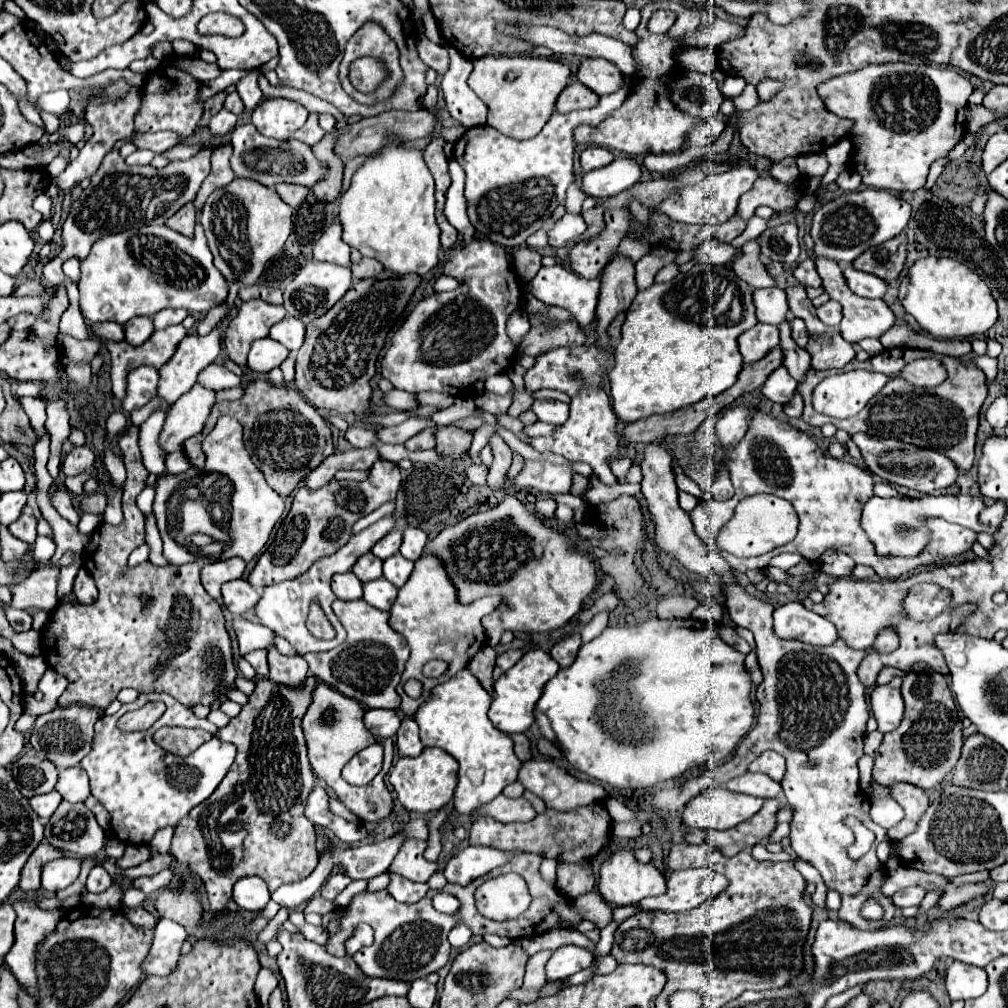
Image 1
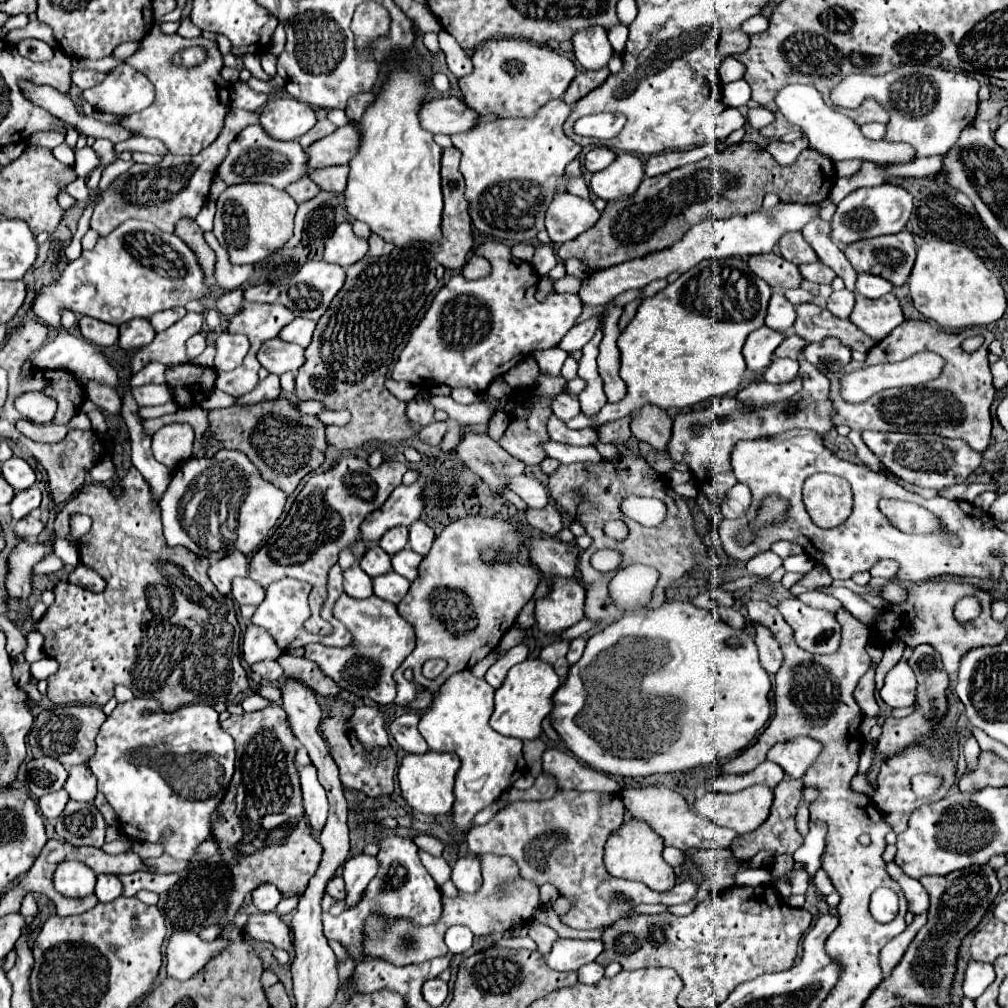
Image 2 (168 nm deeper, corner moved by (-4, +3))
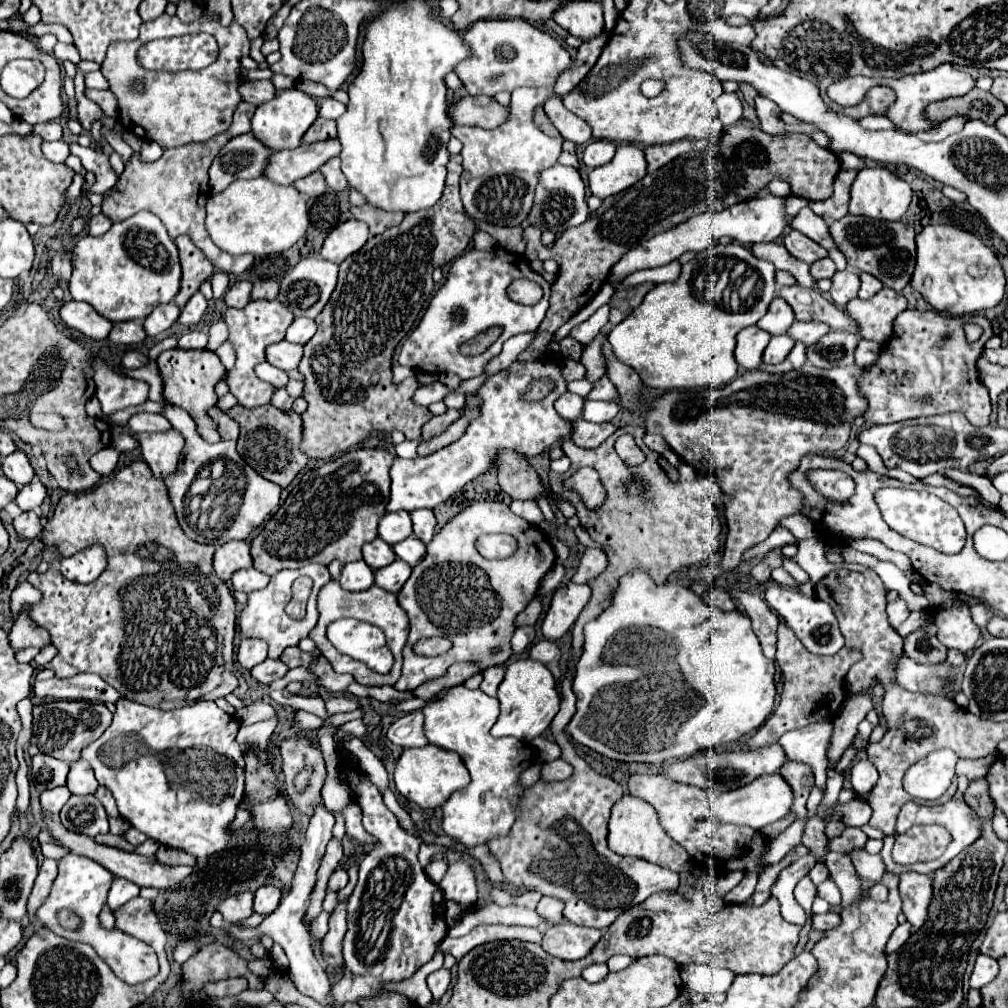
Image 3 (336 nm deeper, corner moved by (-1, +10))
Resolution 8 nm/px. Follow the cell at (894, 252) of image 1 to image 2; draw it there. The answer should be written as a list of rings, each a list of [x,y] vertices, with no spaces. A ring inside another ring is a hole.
[[[909,231],[863,239],[845,249],[855,271],[879,275],[893,285],[903,285],[915,263],[915,241]]]

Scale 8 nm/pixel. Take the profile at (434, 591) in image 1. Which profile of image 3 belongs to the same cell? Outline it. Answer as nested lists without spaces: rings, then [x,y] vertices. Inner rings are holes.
[[[474,502],[466,510],[462,510],[458,516],[454,516],[436,536],[434,540],[426,546],[428,552],[422,558],[420,564],[414,566],[410,578],[398,592],[398,602],[406,610],[410,618],[410,638],[404,646],[404,666],[402,666],[402,676],[394,684],[396,690],[416,690],[420,684],[440,678],[446,674],[446,670],[456,664],[456,662],[474,662],[480,664],[480,668],[490,668],[490,666],[502,666],[512,658],[512,646],[510,638],[516,630],[514,620],[516,616],[528,606],[528,602],[536,596],[536,590],[542,582],[542,578],[548,574],[548,570],[556,564],[556,554],[554,548],[548,542],[548,536],[528,520],[516,516],[508,504],[504,502]],[[504,532],[510,536],[516,536],[518,540],[518,550],[504,560],[486,560],[478,554],[474,548],[474,542],[482,534],[496,534]],[[432,636],[442,636],[452,642],[452,648],[442,654],[442,656],[418,656],[414,654],[412,646],[420,638],[432,638]],[[500,648],[498,654],[492,650]]]

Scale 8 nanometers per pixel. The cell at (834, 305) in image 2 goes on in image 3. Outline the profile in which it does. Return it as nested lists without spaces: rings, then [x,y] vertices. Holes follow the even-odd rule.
[[[842,270],[842,272],[836,272],[834,278],[832,278],[830,296],[832,296],[834,304],[846,306],[852,298],[856,298],[858,288],[860,288],[858,274],[852,272],[852,270]]]

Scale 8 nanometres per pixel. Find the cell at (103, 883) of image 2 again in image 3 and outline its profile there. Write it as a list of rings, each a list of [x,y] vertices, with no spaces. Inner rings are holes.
[[[116,878],[112,888],[110,888],[110,894],[108,894],[108,908],[114,912],[118,910],[122,904],[130,902],[132,898],[136,898],[140,894],[140,886],[128,882],[128,880],[122,880],[122,878]]]

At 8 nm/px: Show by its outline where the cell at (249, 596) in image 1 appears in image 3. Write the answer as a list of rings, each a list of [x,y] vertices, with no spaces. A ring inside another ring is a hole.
[[[244,568],[244,570],[238,570],[232,574],[232,588],[234,590],[242,590],[242,592],[256,592],[256,590],[262,590],[266,588],[268,584],[268,576],[258,572],[256,568]]]

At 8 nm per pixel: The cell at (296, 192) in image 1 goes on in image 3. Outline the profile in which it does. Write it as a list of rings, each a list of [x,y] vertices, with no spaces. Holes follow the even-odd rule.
[[[314,172],[306,178],[300,178],[294,182],[294,188],[304,196],[304,198],[316,198],[326,190],[326,180],[320,172]]]

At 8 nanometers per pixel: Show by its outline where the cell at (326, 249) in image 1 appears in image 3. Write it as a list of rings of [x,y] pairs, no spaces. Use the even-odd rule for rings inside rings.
[[[346,220],[344,224],[340,224],[338,228],[334,228],[328,234],[320,254],[322,254],[322,258],[326,258],[330,262],[340,264],[342,260],[346,260],[348,256],[358,252],[366,244],[368,238],[370,238],[370,232],[364,222]]]

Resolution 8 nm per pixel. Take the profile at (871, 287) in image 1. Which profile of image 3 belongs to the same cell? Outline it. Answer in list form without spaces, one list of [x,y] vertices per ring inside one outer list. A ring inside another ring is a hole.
[[[860,274],[860,280],[862,280],[862,286],[860,286],[860,292],[858,292],[858,298],[870,298],[874,296],[876,292],[882,290],[882,282],[878,278],[874,278],[872,274]]]

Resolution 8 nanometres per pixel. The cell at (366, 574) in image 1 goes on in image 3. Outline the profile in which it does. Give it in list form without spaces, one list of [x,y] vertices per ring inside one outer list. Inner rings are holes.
[[[376,538],[376,540],[368,542],[368,544],[364,544],[362,552],[364,552],[364,562],[372,570],[382,568],[382,566],[388,566],[388,564],[392,564],[396,560],[392,546],[386,544],[382,538]]]

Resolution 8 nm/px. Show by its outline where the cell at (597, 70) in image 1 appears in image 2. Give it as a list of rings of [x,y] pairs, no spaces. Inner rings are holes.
[[[589,27],[573,37],[573,51],[577,61],[587,71],[599,71],[609,65],[613,57],[613,47],[607,41],[607,31],[603,27]]]

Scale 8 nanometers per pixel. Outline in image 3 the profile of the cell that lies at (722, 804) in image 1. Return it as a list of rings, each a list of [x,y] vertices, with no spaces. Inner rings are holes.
[[[766,774],[756,778],[754,782],[746,784],[744,788],[714,796],[712,800],[712,810],[718,816],[718,820],[728,822],[728,824],[746,824],[754,830],[760,830],[766,824],[772,824],[786,816],[790,812],[790,804],[794,802],[794,792],[786,780],[782,780],[782,774]]]

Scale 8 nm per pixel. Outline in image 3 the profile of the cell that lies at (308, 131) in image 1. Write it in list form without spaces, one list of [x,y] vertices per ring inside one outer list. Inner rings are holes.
[[[318,118],[314,122],[314,128],[310,128],[310,132],[306,132],[302,142],[304,144],[314,144],[314,142],[330,140],[330,138],[336,138],[336,122],[334,120],[326,120],[326,118]]]

